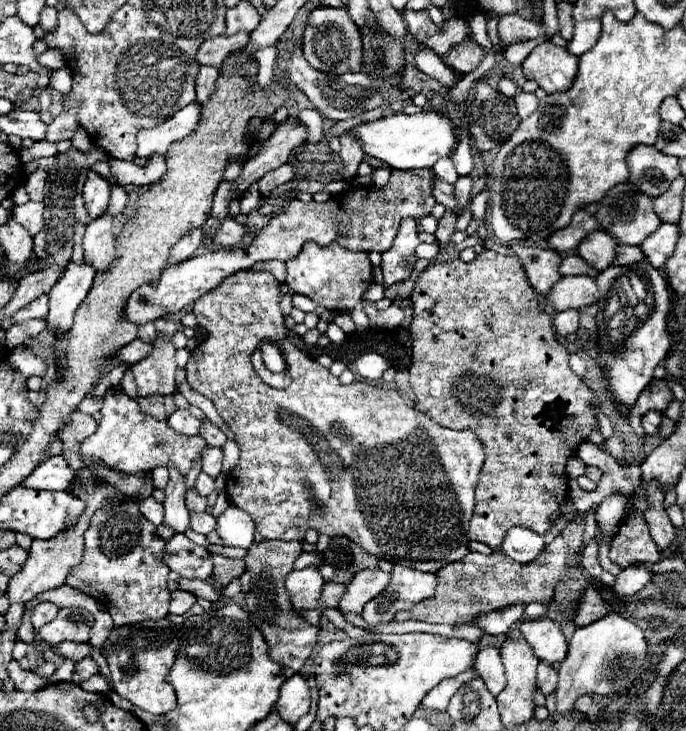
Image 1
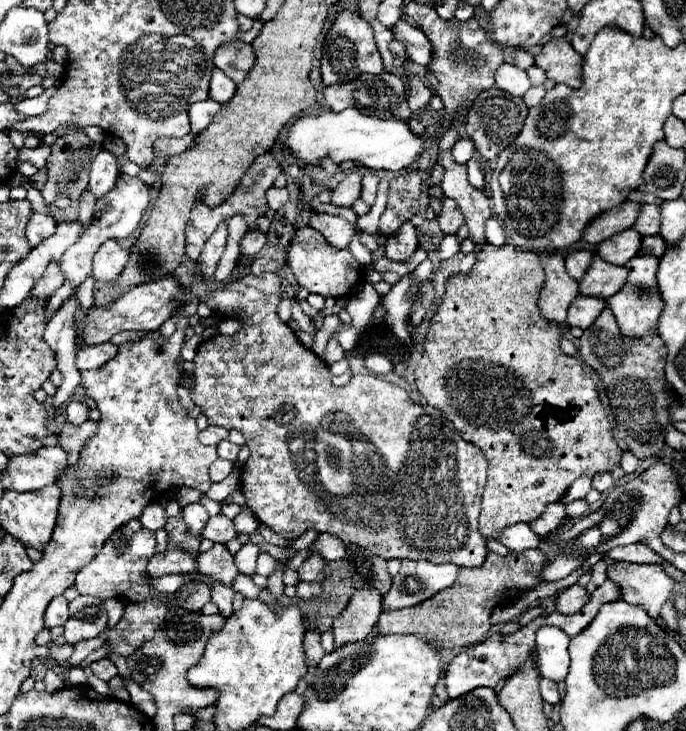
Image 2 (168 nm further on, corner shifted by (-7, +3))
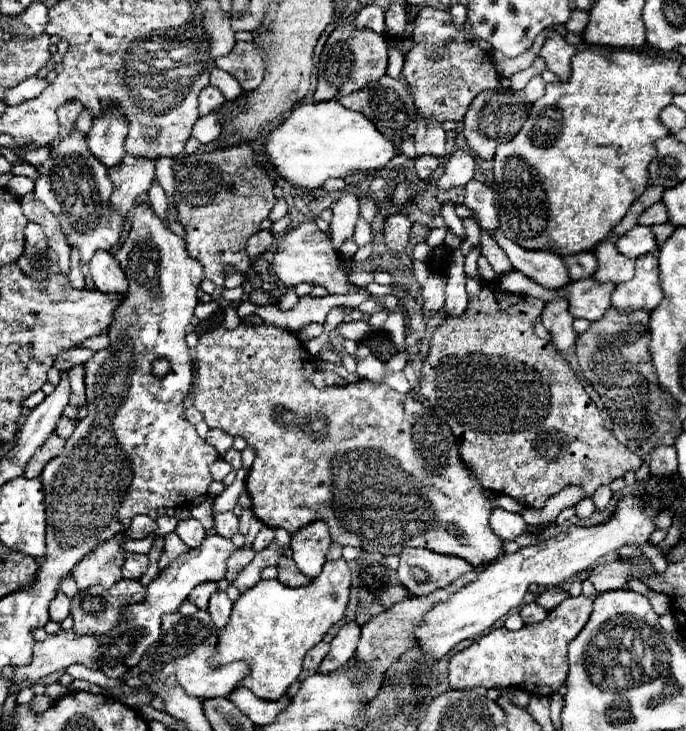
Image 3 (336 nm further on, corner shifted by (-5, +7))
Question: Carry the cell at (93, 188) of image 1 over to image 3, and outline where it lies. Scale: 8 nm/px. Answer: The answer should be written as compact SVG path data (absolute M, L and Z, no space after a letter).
M110 108L102 116L94 118L94 126L88 134L88 148L106 168L114 168L122 162L126 134L124 112L120 108Z

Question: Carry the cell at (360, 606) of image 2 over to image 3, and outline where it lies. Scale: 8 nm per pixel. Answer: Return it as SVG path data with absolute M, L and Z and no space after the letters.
M356 620L344 624L338 634L330 642L330 652L322 660L318 672L332 672L340 666L344 666L354 654L356 654L356 644L360 640L360 624Z

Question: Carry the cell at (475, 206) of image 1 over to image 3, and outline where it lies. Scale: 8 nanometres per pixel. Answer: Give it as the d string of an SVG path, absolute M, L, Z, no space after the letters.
M498 228L498 236L494 236L494 240L500 242L500 248L506 252L512 266L516 270L520 270L522 274L530 276L536 284L540 284L548 290L558 290L570 282L568 270L558 254L524 250L522 246L508 240L500 228Z

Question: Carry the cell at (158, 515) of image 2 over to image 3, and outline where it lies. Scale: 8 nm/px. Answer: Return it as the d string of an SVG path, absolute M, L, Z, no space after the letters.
M136 516L130 524L130 528L126 530L132 538L146 538L148 534L152 534L156 530L156 518L150 516Z

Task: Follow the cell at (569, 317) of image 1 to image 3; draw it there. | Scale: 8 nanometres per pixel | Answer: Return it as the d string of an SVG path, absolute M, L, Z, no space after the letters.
M592 278L570 282L566 288L566 296L570 302L570 314L572 318L586 318L586 320L598 320L604 316L604 312L610 308L610 294L616 286L612 282L596 282Z

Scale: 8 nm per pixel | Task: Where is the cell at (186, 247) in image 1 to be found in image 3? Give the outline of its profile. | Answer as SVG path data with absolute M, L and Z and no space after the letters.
M240 144L190 154L174 174L174 186L174 194L182 198L176 210L186 230L186 250L192 258L202 262L206 278L220 288L228 266L246 274L250 268L250 258L244 250L246 240L260 230L260 222L270 214L276 202L272 174L256 160L254 148L250 144Z

